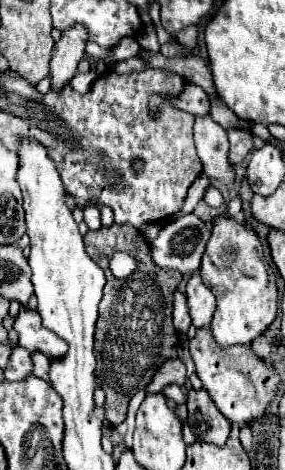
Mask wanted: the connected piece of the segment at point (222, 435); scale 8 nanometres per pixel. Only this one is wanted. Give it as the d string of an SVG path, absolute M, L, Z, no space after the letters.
M204 389L188 391L188 425L198 441L222 447L230 435L228 421L216 411L212 399Z

